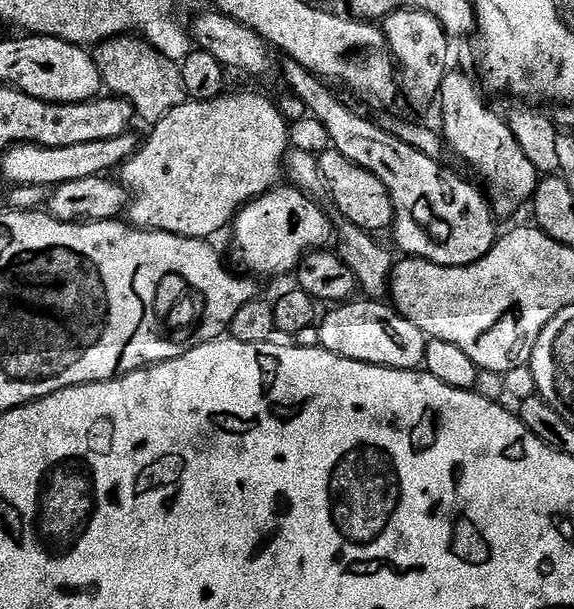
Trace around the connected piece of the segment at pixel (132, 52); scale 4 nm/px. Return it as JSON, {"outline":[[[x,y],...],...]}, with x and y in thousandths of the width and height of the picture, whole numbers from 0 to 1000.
{"outline":[[[211,56],[181,66],[164,79],[164,94],[176,118],[179,143],[197,159],[221,167],[232,186],[256,200],[282,195],[296,181],[322,169],[324,156],[319,141],[315,107],[305,99],[289,95],[256,64],[242,57]]]}

